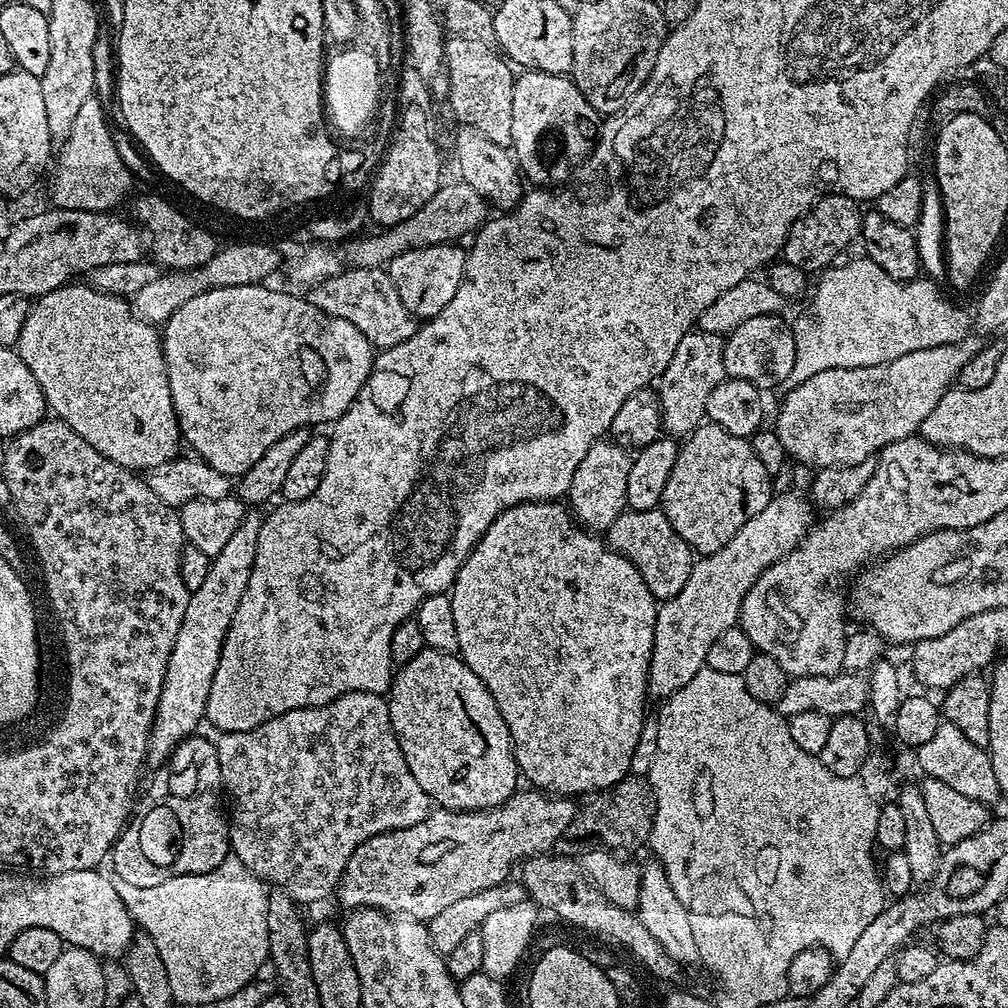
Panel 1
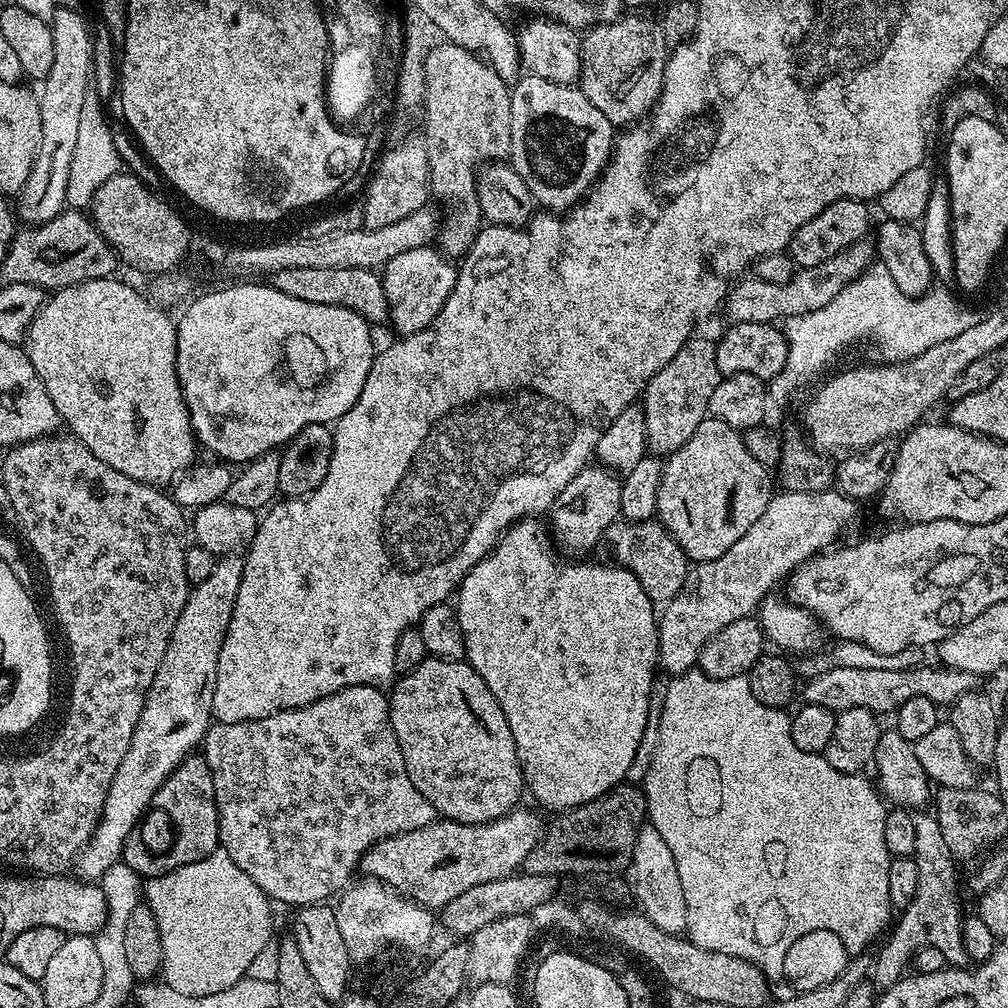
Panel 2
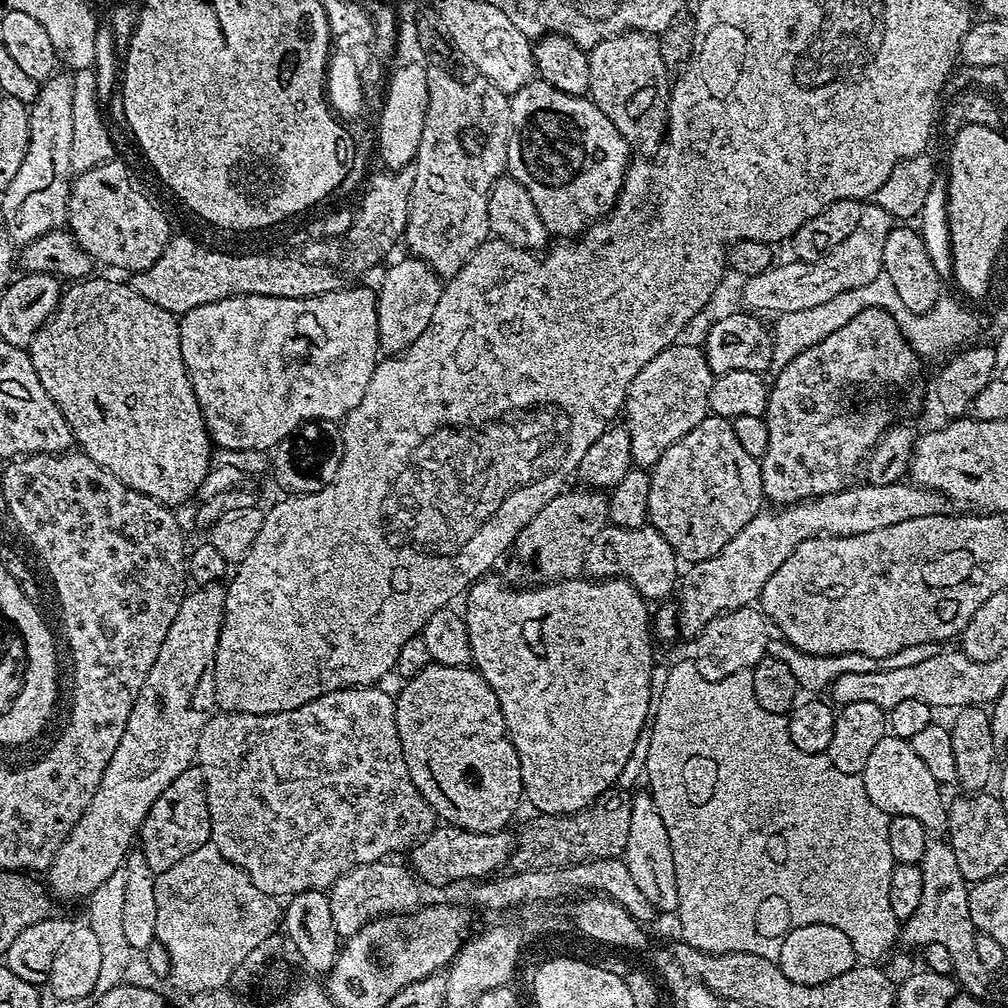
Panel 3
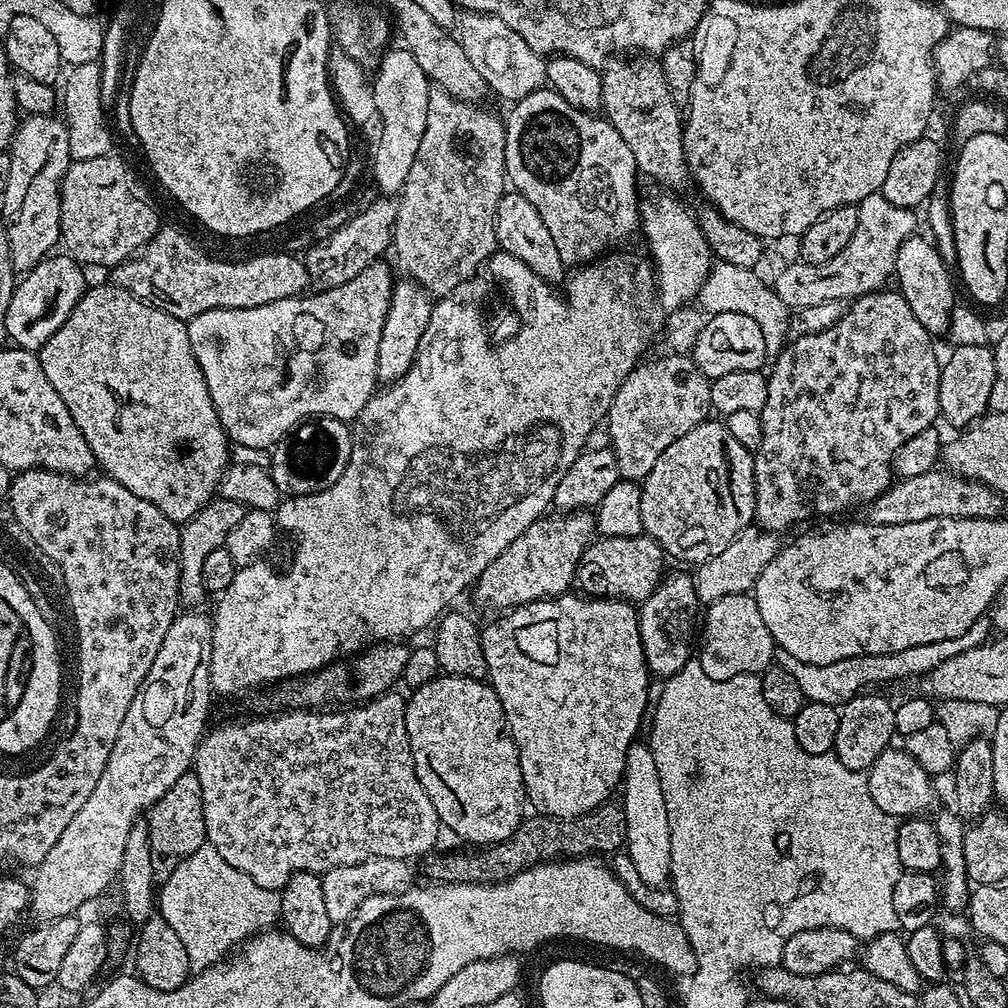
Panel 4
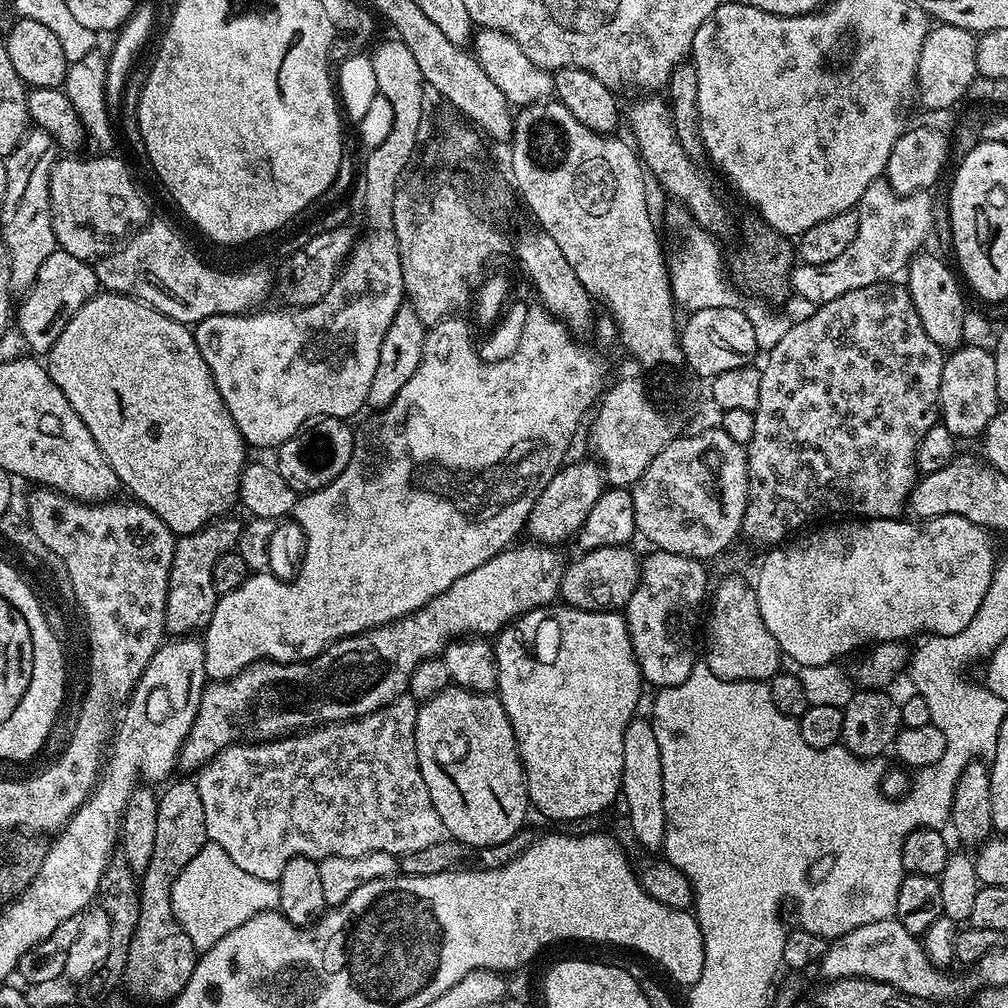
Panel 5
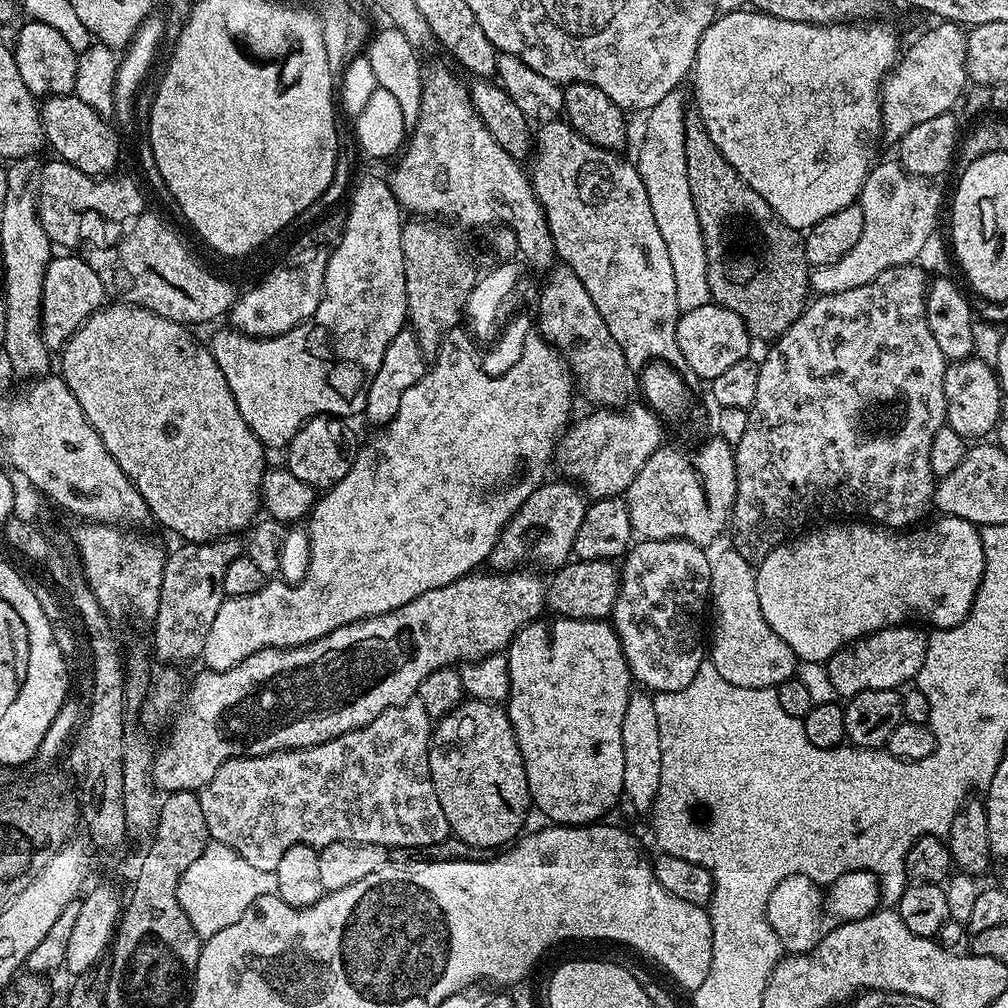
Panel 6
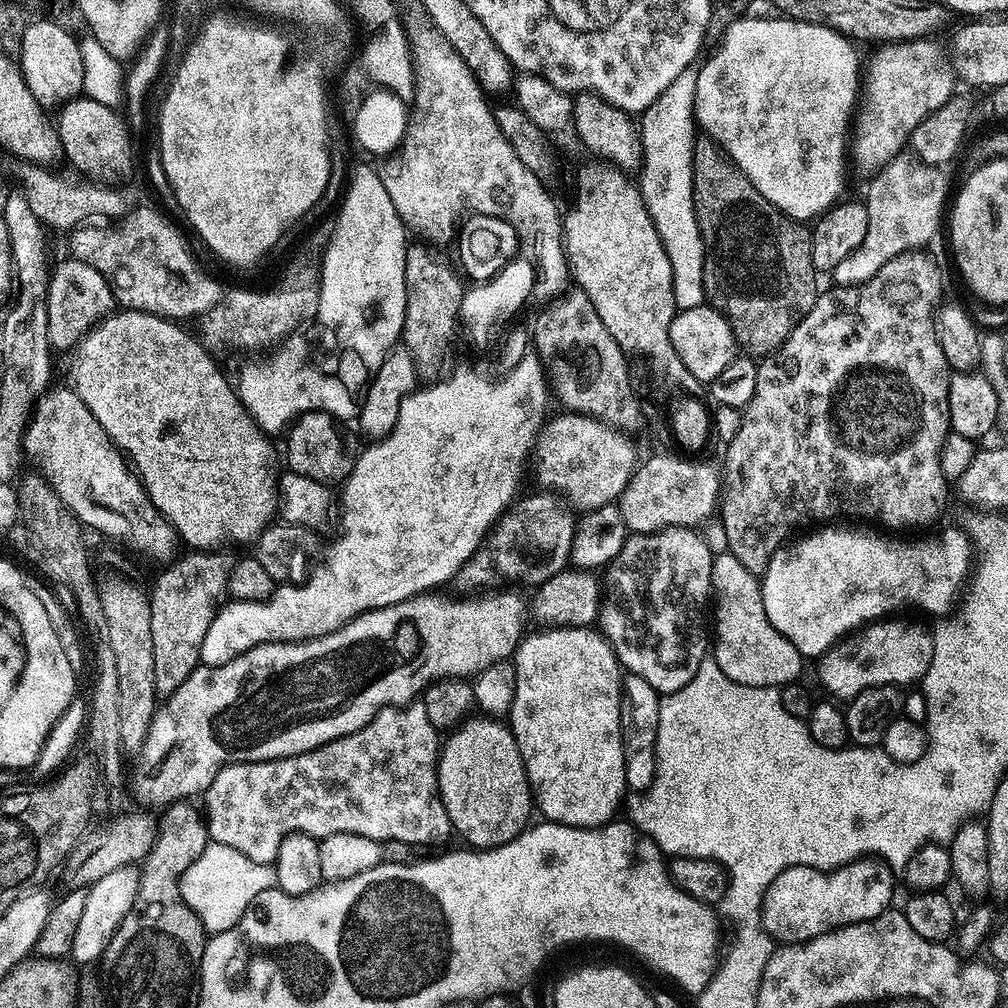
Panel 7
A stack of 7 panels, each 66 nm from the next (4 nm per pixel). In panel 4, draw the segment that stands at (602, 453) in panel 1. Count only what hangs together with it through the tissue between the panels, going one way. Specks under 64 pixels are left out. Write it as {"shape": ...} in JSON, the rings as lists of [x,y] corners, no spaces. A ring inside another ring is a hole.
{"shape":[[[588,510],[552,515],[545,514],[526,526],[526,530],[482,570],[474,585],[476,600],[482,607],[511,610],[519,604],[565,595],[573,587],[578,562],[597,535],[596,518]]]}

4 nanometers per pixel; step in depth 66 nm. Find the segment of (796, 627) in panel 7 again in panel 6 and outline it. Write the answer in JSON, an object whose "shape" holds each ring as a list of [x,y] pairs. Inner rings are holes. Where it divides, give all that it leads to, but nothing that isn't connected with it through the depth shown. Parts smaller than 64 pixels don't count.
{"shape":[[[941,515],[939,519],[937,524],[932,524],[929,528],[920,526],[915,530],[893,530],[887,526],[873,526],[868,522],[840,522],[844,524],[828,524],[825,528],[816,528],[813,532],[806,533],[805,536],[797,535],[795,538],[785,540],[777,548],[770,550],[770,554],[766,554],[766,558],[761,560],[756,568],[758,602],[762,606],[762,614],[766,617],[766,622],[770,622],[770,630],[774,630],[774,634],[778,634],[778,638],[782,638],[782,642],[786,642],[786,646],[794,650],[797,661],[826,662],[845,644],[859,640],[860,637],[876,632],[880,628],[888,628],[891,624],[911,621],[913,619],[911,616],[925,616],[933,624],[931,627],[936,630],[958,626],[971,612],[976,591],[984,577],[984,551],[980,541],[980,528],[957,516]]]}

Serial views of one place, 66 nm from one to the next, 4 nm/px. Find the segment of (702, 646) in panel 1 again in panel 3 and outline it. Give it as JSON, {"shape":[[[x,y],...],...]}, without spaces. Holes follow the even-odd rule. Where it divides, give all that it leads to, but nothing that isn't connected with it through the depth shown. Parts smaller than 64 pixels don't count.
{"shape":[[[901,482],[898,484],[869,484],[861,483],[861,488],[857,486],[849,486],[843,488],[840,492],[834,494],[826,494],[825,496],[817,496],[814,500],[803,500],[801,504],[790,504],[781,507],[779,510],[761,510],[754,518],[750,518],[750,522],[746,522],[746,526],[742,526],[742,530],[738,530],[738,534],[734,534],[734,538],[730,538],[730,542],[726,542],[726,546],[722,546],[722,550],[718,554],[714,554],[705,560],[697,560],[691,565],[692,568],[688,573],[683,573],[682,583],[678,588],[678,597],[680,596],[681,604],[678,604],[678,628],[681,633],[684,632],[689,638],[695,638],[700,635],[703,630],[714,618],[718,618],[723,612],[732,612],[735,608],[746,608],[755,605],[760,599],[762,590],[766,586],[766,582],[770,582],[774,572],[778,570],[778,566],[782,566],[782,562],[786,562],[786,558],[790,558],[790,554],[794,554],[794,550],[798,550],[798,546],[802,546],[802,542],[806,542],[815,536],[853,536],[854,534],[866,534],[870,530],[882,530],[882,526],[895,526],[898,522],[906,522],[910,518],[926,518],[927,516],[938,516],[945,511],[946,497],[941,492],[935,492],[932,488],[922,488],[915,482]]]}

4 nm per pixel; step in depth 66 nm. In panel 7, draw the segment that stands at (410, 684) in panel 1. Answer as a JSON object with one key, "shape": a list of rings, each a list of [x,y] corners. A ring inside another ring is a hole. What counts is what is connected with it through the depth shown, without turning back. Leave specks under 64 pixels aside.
{"shape":[[[496,718],[467,719],[443,741],[440,761],[436,763],[440,797],[446,806],[446,814],[452,823],[452,831],[465,840],[465,845],[476,850],[497,848],[519,836],[529,827],[534,816],[532,788],[526,778],[522,754],[516,745],[511,727]]]}

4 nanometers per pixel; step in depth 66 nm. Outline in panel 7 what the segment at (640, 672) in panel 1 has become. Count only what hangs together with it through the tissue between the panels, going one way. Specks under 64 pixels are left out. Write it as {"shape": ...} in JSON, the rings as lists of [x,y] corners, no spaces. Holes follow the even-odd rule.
{"shape":[[[589,626],[586,628],[549,628],[547,630],[536,630],[533,636],[525,635],[521,639],[520,644],[514,653],[514,663],[516,666],[516,685],[514,686],[514,702],[512,703],[512,711],[510,713],[510,727],[514,738],[516,739],[516,745],[518,750],[522,754],[522,762],[524,763],[524,769],[526,770],[526,778],[528,779],[528,784],[532,788],[532,798],[535,807],[538,809],[545,821],[554,824],[565,824],[566,826],[574,826],[575,828],[599,828],[602,824],[607,824],[609,820],[613,819],[617,815],[616,812],[620,808],[620,799],[623,798],[624,792],[628,788],[628,783],[626,782],[626,766],[624,765],[624,740],[620,736],[620,729],[622,727],[622,669],[620,667],[620,659],[616,657],[616,652],[612,647],[608,645],[608,641],[604,639],[603,635],[595,627]]]}

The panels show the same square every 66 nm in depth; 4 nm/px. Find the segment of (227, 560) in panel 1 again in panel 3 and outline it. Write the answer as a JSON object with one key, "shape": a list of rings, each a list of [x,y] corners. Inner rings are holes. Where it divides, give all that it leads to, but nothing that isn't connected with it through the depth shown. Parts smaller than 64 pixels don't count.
{"shape":[[[223,583],[196,586],[185,595],[182,606],[178,606],[178,614],[174,614],[174,622],[170,622],[170,634],[166,634],[166,642],[162,642],[162,650],[158,650],[158,658],[154,658],[154,666],[150,666],[150,674],[146,674],[146,682],[134,702],[134,710],[130,710],[130,718],[126,722],[126,730],[122,730],[122,742],[118,742],[118,750],[114,750],[114,758],[110,758],[106,770],[102,774],[102,782],[98,784],[98,790],[94,794],[90,806],[86,808],[82,818],[76,823],[74,830],[68,835],[66,842],[58,850],[54,862],[48,867],[46,884],[53,897],[59,898],[61,896],[64,900],[76,900],[79,896],[88,898],[96,887],[102,886],[112,874],[120,870],[125,857],[137,839],[142,822],[146,818],[150,806],[154,806],[158,794],[162,794],[162,790],[166,790],[166,786],[170,786],[170,782],[174,782],[174,778],[178,778],[178,774],[182,774],[182,770],[193,767],[198,738],[202,738],[202,726],[206,726],[206,722],[214,715],[214,709],[218,704],[216,687],[214,686],[214,662],[218,654],[218,638],[222,634],[224,603],[226,602],[227,593],[228,589]]]}

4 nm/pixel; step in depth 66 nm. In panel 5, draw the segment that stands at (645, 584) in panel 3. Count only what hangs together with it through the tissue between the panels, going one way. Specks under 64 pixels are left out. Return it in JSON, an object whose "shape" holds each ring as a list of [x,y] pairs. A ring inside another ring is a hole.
{"shape":[[[604,546],[593,552],[580,554],[577,560],[567,561],[562,574],[562,586],[560,587],[559,599],[570,608],[578,610],[590,610],[591,612],[614,612],[627,609],[630,598],[640,581],[641,557],[632,553],[633,549],[628,546]]]}

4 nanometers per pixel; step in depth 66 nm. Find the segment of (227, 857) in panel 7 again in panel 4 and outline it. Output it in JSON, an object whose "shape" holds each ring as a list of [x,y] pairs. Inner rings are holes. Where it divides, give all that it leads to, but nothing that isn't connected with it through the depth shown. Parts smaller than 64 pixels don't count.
{"shape":[[[204,843],[190,858],[178,862],[174,874],[166,878],[158,888],[158,914],[178,934],[179,941],[186,950],[188,967],[192,970],[208,968],[219,964],[233,950],[239,949],[245,940],[249,940],[257,932],[263,932],[273,927],[272,923],[280,920],[280,892],[266,890],[254,882],[242,870],[234,870],[218,850],[210,843]]]}

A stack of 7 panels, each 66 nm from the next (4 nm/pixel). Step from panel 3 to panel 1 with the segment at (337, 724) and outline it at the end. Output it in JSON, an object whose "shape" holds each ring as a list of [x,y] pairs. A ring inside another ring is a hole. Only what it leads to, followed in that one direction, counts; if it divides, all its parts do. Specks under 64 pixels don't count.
{"shape":[[[347,692],[326,706],[299,708],[290,710],[278,718],[270,718],[270,722],[262,722],[262,726],[254,730],[221,732],[215,737],[214,743],[220,767],[220,783],[230,801],[228,842],[231,855],[237,856],[242,866],[246,866],[246,870],[253,872],[259,880],[264,881],[265,885],[275,886],[284,891],[300,906],[316,904],[339,889],[340,879],[346,870],[346,862],[350,862],[350,854],[354,854],[354,850],[358,850],[362,842],[383,832],[414,826],[422,822],[422,818],[426,818],[430,811],[426,790],[422,790],[422,786],[414,782],[414,774],[410,774],[410,766],[406,766],[406,758],[402,758],[402,750],[398,746],[398,738],[390,722],[388,701],[379,692]]]}

